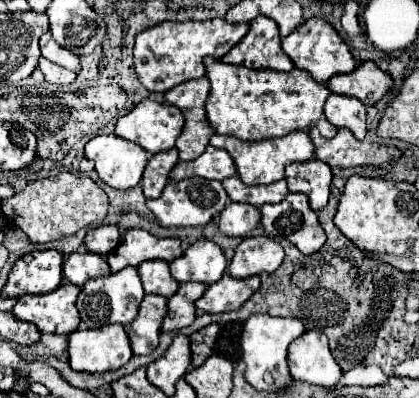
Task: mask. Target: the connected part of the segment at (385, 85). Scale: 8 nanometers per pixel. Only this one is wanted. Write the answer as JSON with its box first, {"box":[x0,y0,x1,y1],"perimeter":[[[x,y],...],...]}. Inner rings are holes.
{"box":[328,61,394,105],"perimeter":[[[364,61],[352,73],[334,75],[328,81],[332,93],[358,97],[364,105],[376,105],[390,89],[394,81],[390,73],[384,73],[376,63]]]}

